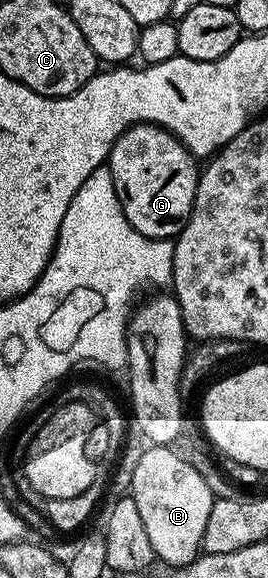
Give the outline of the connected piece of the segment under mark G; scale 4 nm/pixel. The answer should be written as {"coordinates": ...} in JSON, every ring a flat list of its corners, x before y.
{"coordinates":[[137,123,113,145,109,156,109,174,113,177,117,197,123,206,125,217,147,239,169,239,174,240,179,231,186,225,191,216,193,201,199,184,199,173,201,170,196,156,188,151,184,143,176,135,166,131,164,127,157,127,154,123]]}

